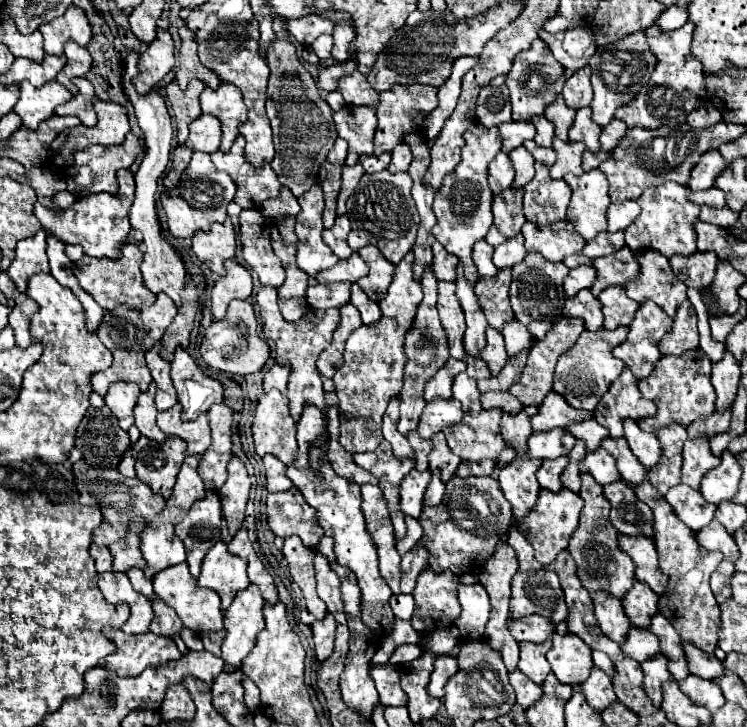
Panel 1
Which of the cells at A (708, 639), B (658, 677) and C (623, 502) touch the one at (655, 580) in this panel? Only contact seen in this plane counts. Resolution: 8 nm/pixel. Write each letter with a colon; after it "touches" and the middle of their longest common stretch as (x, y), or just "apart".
A: touches (659, 567)
B: apart
C: touches (637, 535)

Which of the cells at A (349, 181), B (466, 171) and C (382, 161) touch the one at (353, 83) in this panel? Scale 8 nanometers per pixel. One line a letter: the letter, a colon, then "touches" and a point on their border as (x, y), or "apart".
A: apart
B: apart
C: apart

